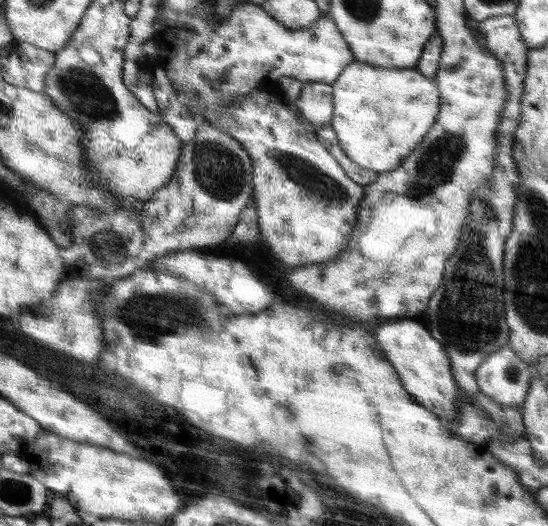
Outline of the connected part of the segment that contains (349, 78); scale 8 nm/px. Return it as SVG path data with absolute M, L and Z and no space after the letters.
M355 61L352 65L349 65L343 74L331 84L333 87L333 118L331 126L336 133L336 138L342 150L348 155L348 158L352 159L356 164L376 171L377 173L383 173L389 170L394 170L400 163L414 150L415 146L418 146L422 142L424 136L428 134L428 130L435 126L438 114L440 113L440 106L442 106L442 99L440 99L440 92L438 91L435 78L427 78L424 74L413 69L396 69L396 68L383 68L373 65L366 65L365 63Z

